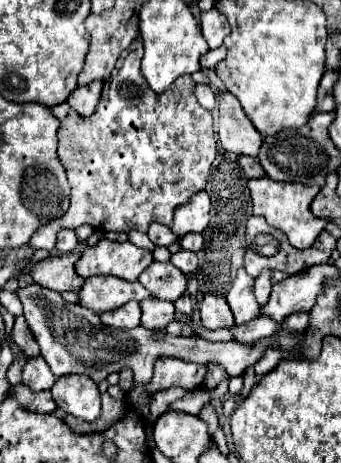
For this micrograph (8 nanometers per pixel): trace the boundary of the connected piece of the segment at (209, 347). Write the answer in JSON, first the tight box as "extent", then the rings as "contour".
{"extent":[16,283,306,397],"contour":[[[32,283],[28,287],[20,287],[16,291],[16,295],[20,297],[20,301],[24,305],[26,323],[30,327],[34,339],[38,341],[40,351],[56,377],[62,377],[68,373],[82,373],[82,375],[92,377],[96,383],[100,383],[112,371],[120,371],[122,367],[132,367],[134,397],[138,397],[138,393],[142,397],[146,393],[144,383],[148,383],[148,379],[152,379],[154,359],[160,355],[172,355],[172,357],[188,359],[194,363],[220,363],[220,365],[224,365],[224,369],[228,371],[230,377],[236,377],[236,375],[242,375],[246,367],[252,367],[264,355],[264,351],[268,347],[276,347],[282,351],[294,351],[304,343],[304,335],[306,335],[306,331],[302,331],[302,333],[280,331],[272,337],[260,339],[254,345],[244,345],[244,343],[236,343],[236,341],[212,343],[212,341],[206,341],[200,337],[174,337],[174,335],[158,337],[154,331],[150,331],[142,325],[136,329],[130,329],[130,331],[106,327],[106,325],[102,325],[100,317],[94,311],[90,311],[82,305],[68,303],[68,301],[64,301],[64,297],[60,293],[40,287],[36,283]]]}

